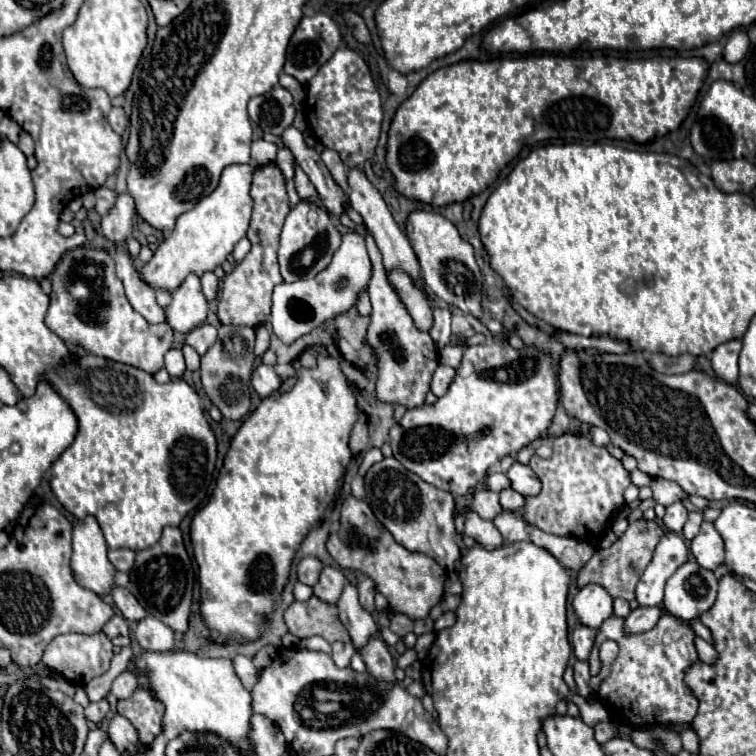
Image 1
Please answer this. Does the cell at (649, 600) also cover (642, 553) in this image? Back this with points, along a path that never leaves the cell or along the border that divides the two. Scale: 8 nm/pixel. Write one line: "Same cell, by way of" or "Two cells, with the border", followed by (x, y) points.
Two cells, with the border (635, 598), (638, 581), (640, 581), (640, 577), (644, 574), (646, 567), (652, 561), (656, 545), (665, 535), (666, 530)

